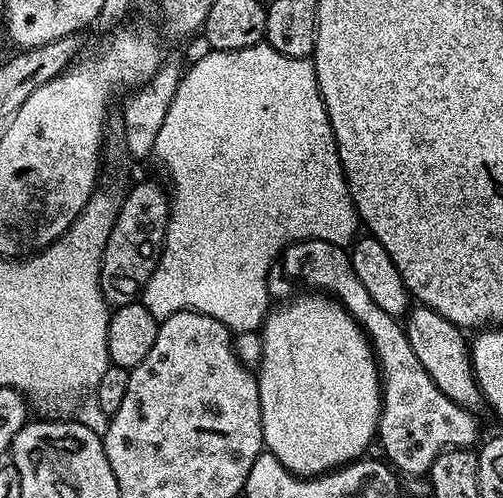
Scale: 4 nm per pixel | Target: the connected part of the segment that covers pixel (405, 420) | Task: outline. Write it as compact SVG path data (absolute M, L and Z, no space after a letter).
M319 239L296 241L285 246L279 264L275 269L275 277L285 281L294 277L297 281L306 281L308 288L313 291L324 291L332 295L345 306L345 310L359 322L373 347L373 356L377 358L377 368L381 370L381 418L377 424L379 445L385 448L384 460L398 474L410 473L413 479L428 474L431 463L435 463L437 456L445 449L467 449L478 444L477 441L477 413L471 409L464 409L459 403L447 399L439 387L435 387L435 379L427 375L427 367L419 363L415 351L411 351L411 343L407 339L402 322L396 317L387 315L383 307L375 307L375 299L367 295L363 283L359 283L359 275L355 275L355 267L351 263L349 253L342 246L332 245Z

